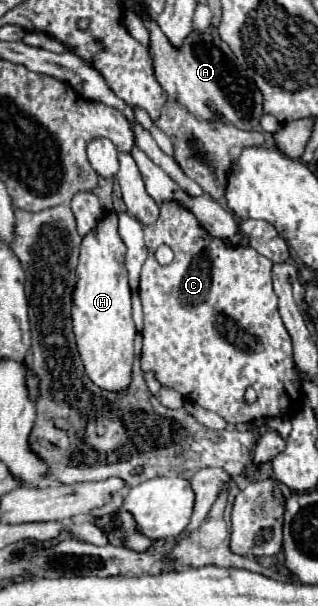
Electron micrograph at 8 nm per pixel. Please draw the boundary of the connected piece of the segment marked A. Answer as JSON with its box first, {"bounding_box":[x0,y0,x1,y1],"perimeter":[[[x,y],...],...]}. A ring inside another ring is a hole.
{"bounding_box":[143,16,263,130],"perimeter":[[[143,16],[143,22],[151,32],[149,52],[155,64],[155,76],[171,98],[175,98],[199,120],[225,122],[237,126],[239,130],[257,128],[263,116],[263,96],[255,82],[247,78],[245,70],[237,66],[237,58],[231,48],[215,32],[191,32],[181,48],[173,48],[149,16]],[[209,102],[215,108],[209,108]]]}

